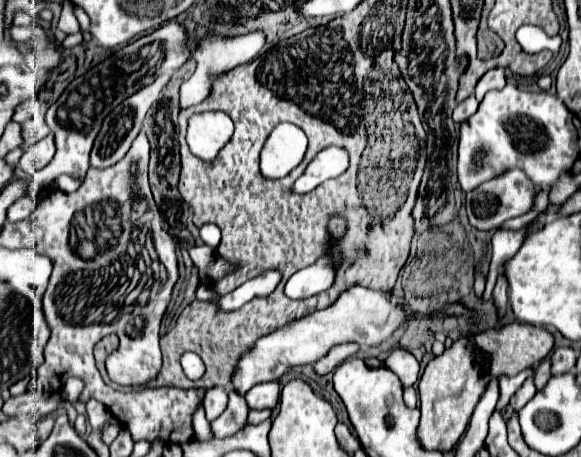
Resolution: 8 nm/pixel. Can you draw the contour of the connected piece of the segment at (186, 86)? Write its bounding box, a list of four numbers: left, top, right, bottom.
[180,31,266,109]

